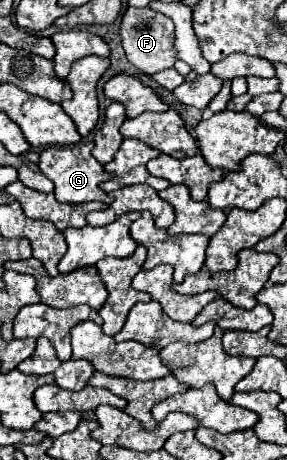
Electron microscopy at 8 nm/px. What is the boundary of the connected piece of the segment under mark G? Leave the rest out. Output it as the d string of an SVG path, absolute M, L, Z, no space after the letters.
M93 142L87 144L75 144L73 148L61 148L61 146L51 146L45 148L41 152L41 160L39 160L39 168L41 172L55 184L55 198L59 202L65 204L83 204L83 202L91 202L91 200L101 200L105 204L111 204L111 196L107 196L99 184L105 182L107 178L111 178L111 174L107 174L103 170L103 164L99 164L93 156Z

